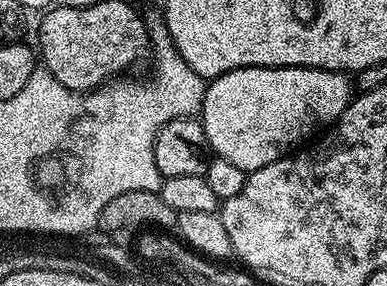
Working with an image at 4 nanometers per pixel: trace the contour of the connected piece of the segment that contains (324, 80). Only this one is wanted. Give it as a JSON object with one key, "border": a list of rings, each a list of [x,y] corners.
{"border":[[[244,66],[221,74],[206,85],[199,121],[205,129],[209,149],[216,157],[228,160],[246,172],[252,172],[296,151],[310,141],[308,138],[316,130],[324,131],[332,127],[349,107],[349,86],[351,90],[350,75],[339,70],[306,66]]]}

